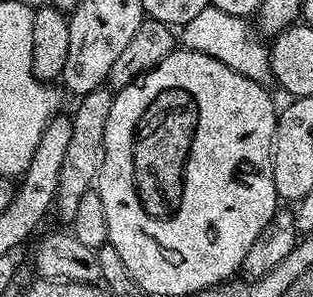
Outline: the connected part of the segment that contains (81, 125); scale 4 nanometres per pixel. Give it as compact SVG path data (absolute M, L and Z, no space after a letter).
M103 86L92 90L87 96L77 101L78 109L72 112L72 138L68 142L68 151L64 153L64 162L60 166L58 189L54 195L53 207L58 208L58 216L66 222L73 221L76 206L80 206L80 198L95 187L98 176L104 166L104 126L108 126L108 114L112 110L114 92Z

